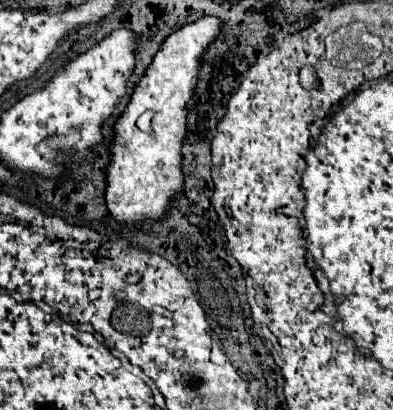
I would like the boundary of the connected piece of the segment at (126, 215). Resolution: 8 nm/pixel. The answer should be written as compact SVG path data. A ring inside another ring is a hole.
M201 17L199 21L171 33L135 85L125 111L117 117L113 125L115 137L109 145L105 201L107 209L119 223L161 219L169 207L169 199L181 193L183 173L179 165L183 139L187 135L187 103L193 97L201 55L219 35L219 29L221 21L217 17ZM143 111L153 111L151 133L145 133L135 125Z

